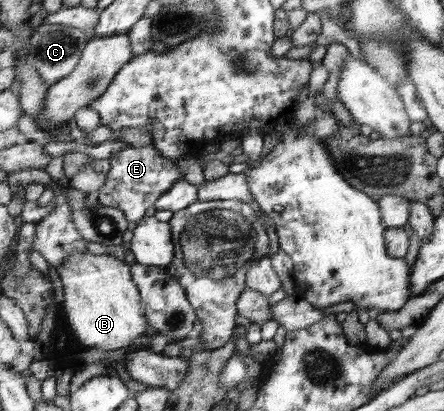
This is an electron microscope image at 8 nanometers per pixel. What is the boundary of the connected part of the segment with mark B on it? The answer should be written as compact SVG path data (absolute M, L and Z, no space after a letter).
M89 249L74 250L66 261L58 265L58 275L64 287L65 317L72 329L72 339L78 340L82 345L97 350L120 349L134 345L134 339L146 331L146 319L142 303L141 293L138 293L137 283L134 282L133 273L130 273L130 265L110 257L110 254L94 254Z

